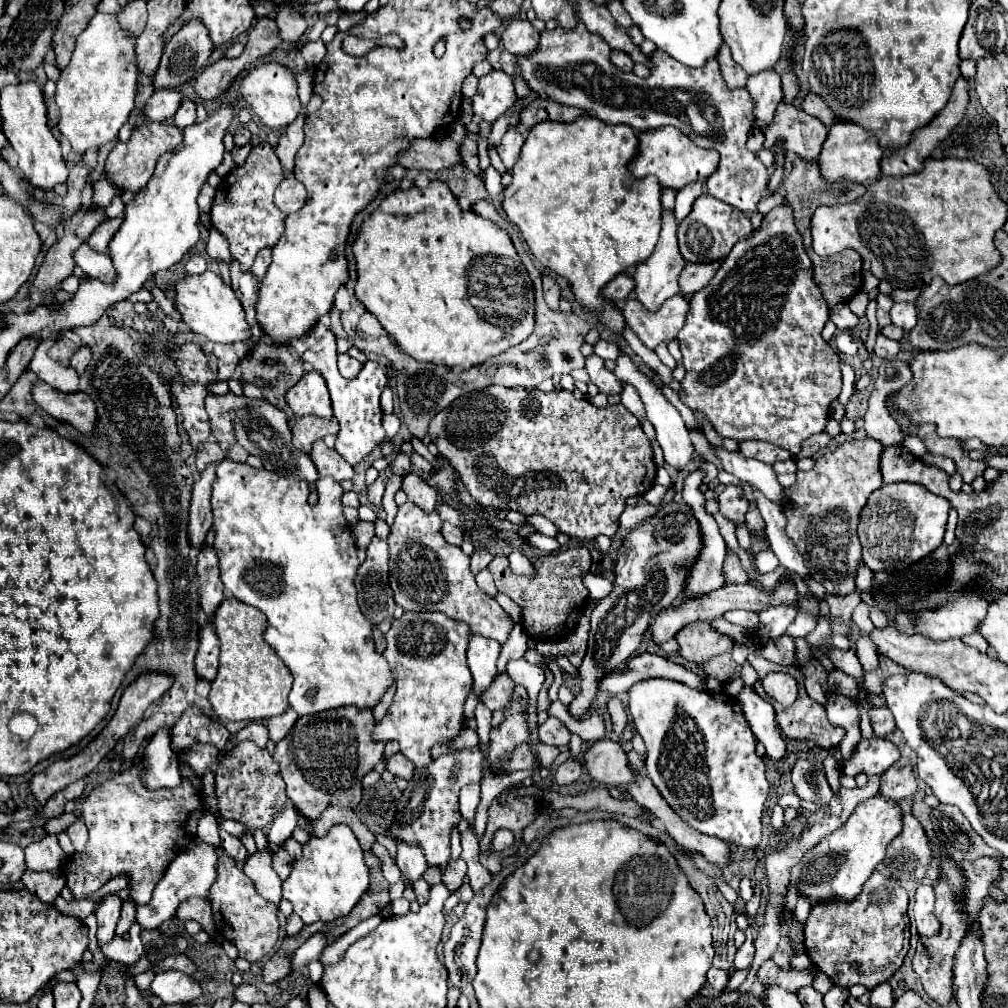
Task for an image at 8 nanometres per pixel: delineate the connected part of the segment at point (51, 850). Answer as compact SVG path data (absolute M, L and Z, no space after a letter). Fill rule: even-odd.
M47 835L45 839L25 847L25 865L27 865L27 869L33 869L33 871L61 869L65 859L67 857L65 857L63 849L59 849L55 835Z

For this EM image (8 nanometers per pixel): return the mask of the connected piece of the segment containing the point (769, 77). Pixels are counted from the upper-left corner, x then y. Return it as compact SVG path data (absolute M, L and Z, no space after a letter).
M771 69L771 73L759 73L759 77L749 77L747 91L755 103L755 125L765 129L773 123L775 109L783 99L779 89L779 73Z

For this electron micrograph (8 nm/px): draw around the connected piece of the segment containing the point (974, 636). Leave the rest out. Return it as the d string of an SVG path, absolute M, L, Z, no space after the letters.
M971 633L971 635L967 635L967 637L963 637L961 639L965 645L975 645L979 651L987 651L987 641L985 641L985 637L981 635L981 633Z

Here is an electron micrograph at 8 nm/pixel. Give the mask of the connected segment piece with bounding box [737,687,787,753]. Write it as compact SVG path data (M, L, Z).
M743 687L737 693L737 701L741 703L743 715L751 727L751 731L765 745L767 753L787 753L779 725L775 721L773 705L769 701L765 701L753 687Z

